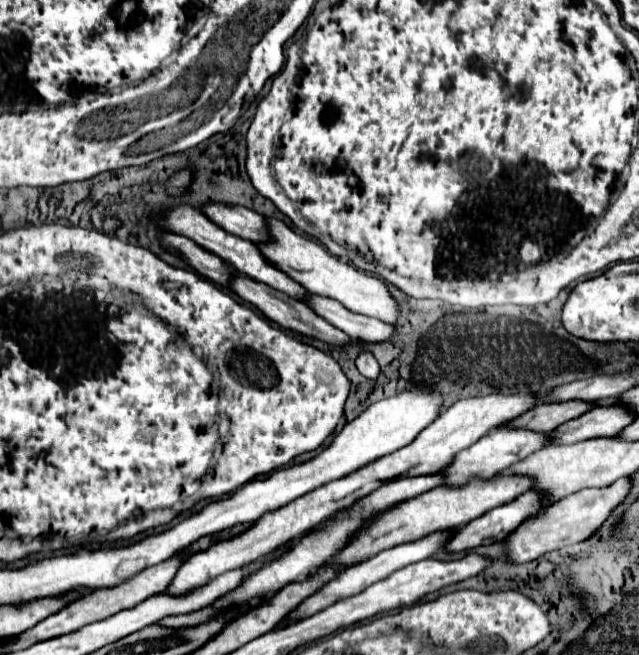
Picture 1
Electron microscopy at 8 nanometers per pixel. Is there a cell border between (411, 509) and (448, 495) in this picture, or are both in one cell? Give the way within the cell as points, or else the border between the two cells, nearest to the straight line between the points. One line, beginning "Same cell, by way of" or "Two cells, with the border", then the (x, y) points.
Same cell, by way of (432, 512)

